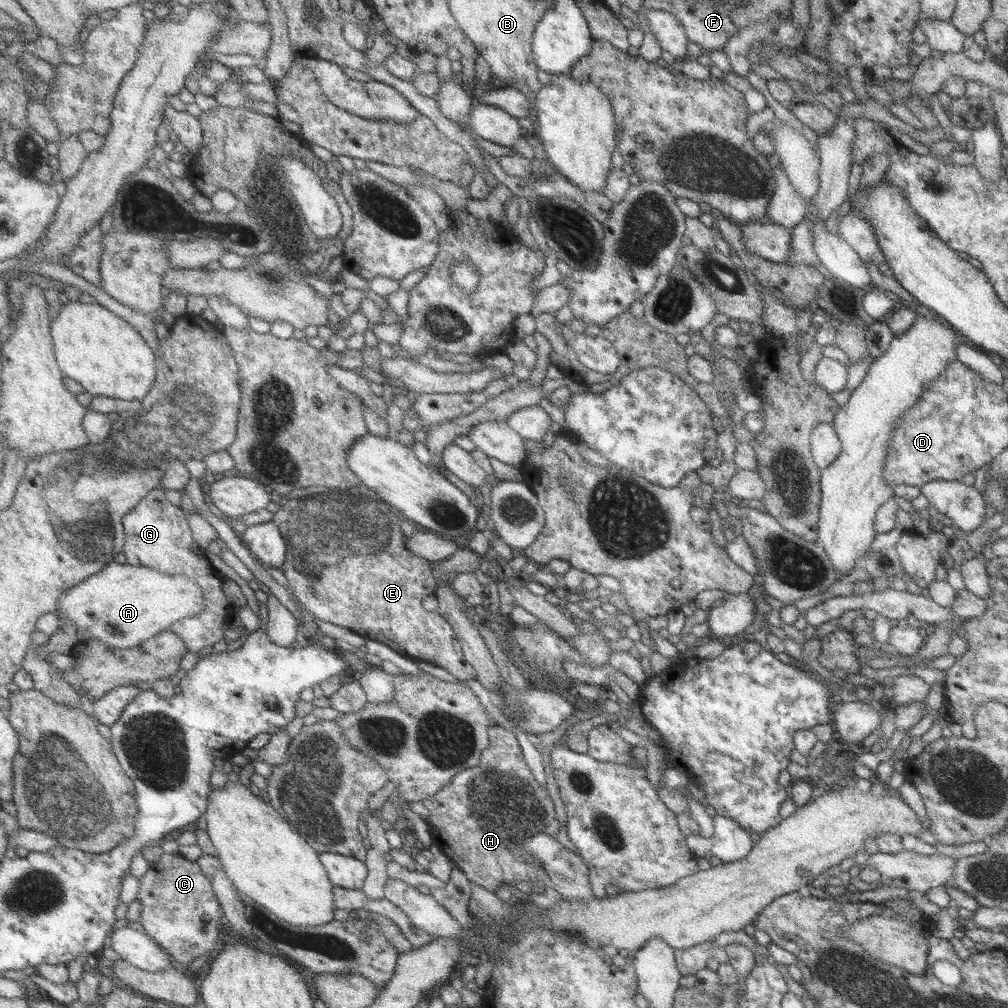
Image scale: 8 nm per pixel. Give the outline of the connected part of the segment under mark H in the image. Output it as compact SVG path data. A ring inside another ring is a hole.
M495 724L489 730L489 737L490 746L482 754L479 766L462 771L441 792L423 800L431 811L427 824L434 848L454 861L472 883L494 893L503 883L514 885L515 882L530 880L544 888L552 888L567 902L595 898L588 862L555 840L555 834L561 828L555 804L523 760L517 736L509 728Z

